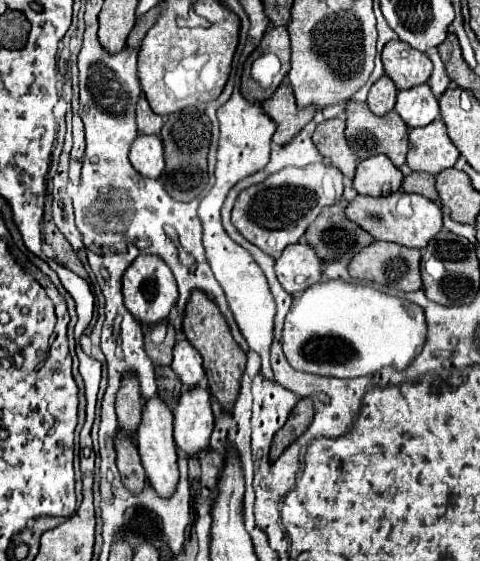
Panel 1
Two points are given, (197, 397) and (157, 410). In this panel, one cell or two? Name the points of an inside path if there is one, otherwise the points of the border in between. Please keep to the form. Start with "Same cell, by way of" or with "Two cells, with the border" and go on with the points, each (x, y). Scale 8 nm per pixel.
Two cells, with the border (172, 410), (174, 425), (173, 435), (178, 452)

